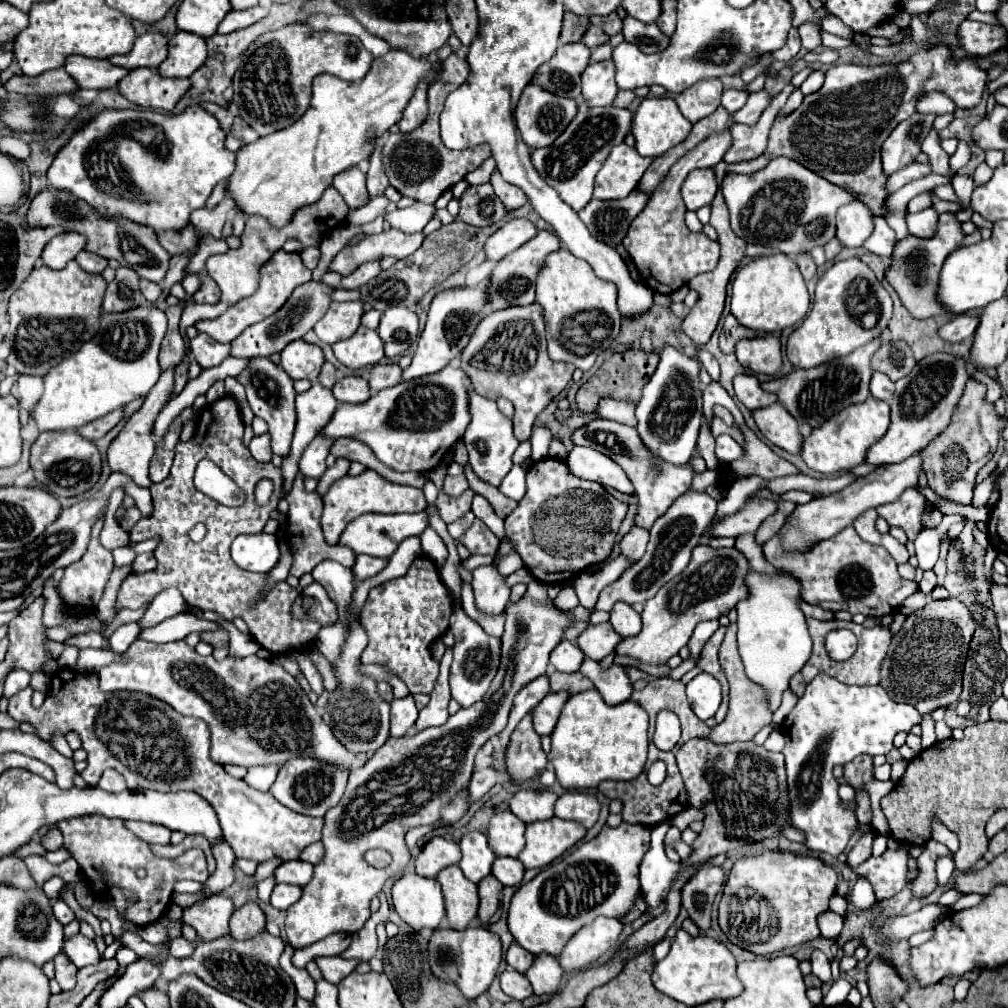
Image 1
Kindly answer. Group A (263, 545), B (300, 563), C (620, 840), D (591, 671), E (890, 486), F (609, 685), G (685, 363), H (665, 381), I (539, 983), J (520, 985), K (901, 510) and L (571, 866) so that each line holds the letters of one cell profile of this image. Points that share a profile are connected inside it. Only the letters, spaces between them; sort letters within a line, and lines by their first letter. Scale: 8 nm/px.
A
B
C L
D F
E
G H
I
J
K

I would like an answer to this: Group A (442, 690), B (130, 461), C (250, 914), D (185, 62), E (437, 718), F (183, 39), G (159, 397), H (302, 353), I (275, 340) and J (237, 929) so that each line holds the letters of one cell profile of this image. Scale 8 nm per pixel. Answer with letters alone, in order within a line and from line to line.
A E
B G
C J
D F
H
I

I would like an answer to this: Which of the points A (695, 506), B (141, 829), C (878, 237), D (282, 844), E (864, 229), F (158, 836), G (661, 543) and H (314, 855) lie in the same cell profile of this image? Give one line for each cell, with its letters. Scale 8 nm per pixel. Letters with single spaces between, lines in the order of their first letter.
A G
B F
C
D
E
H

